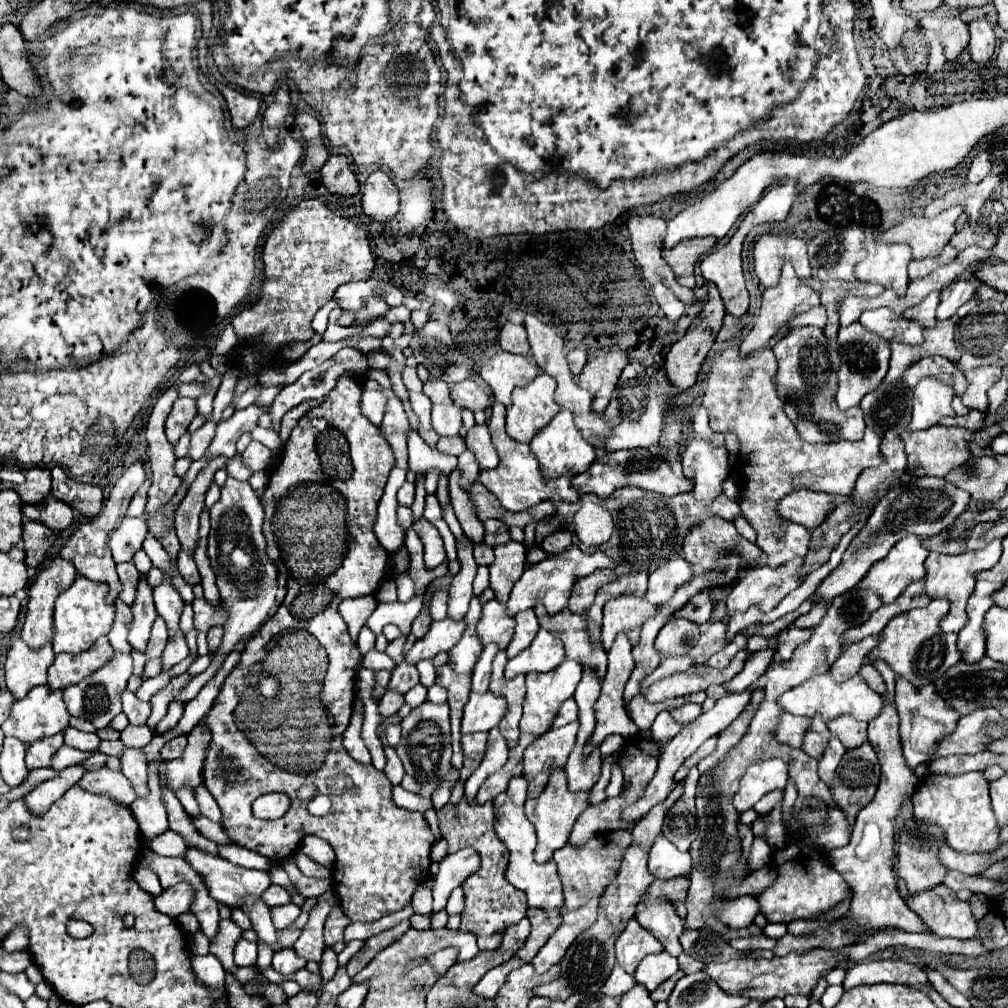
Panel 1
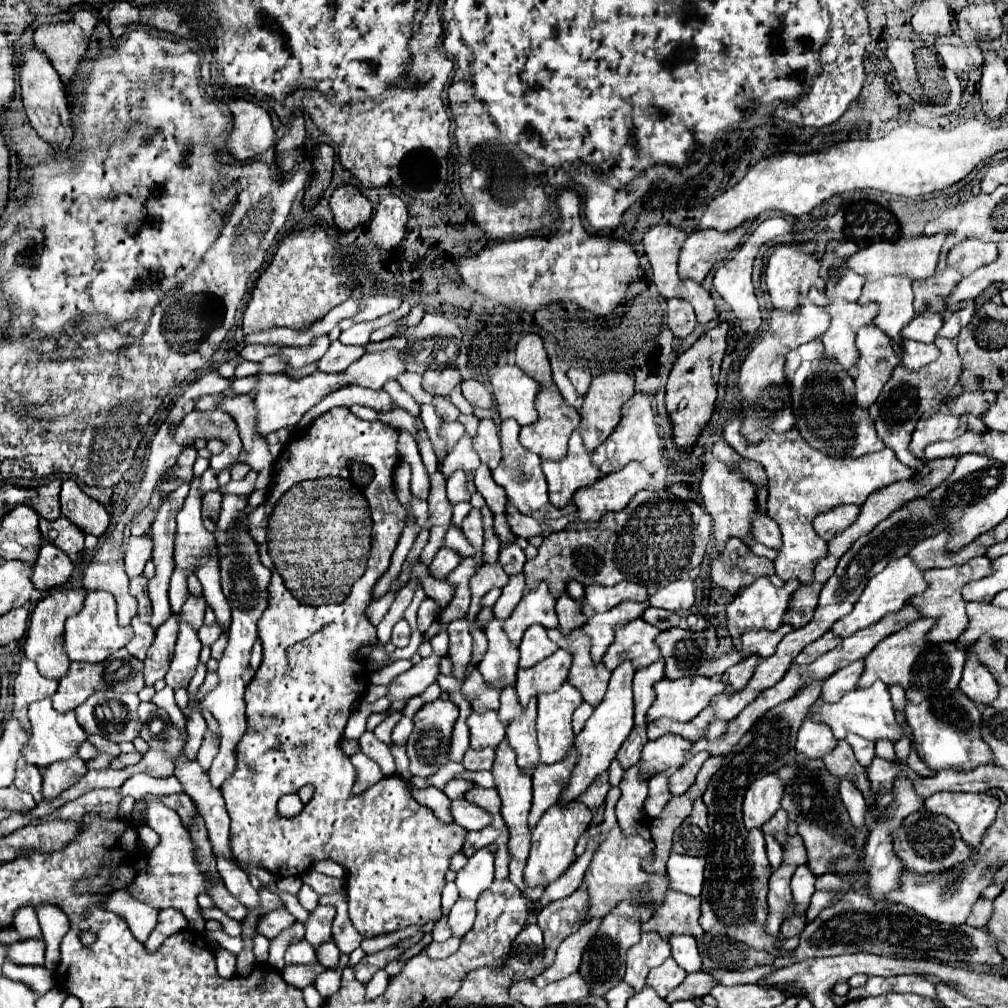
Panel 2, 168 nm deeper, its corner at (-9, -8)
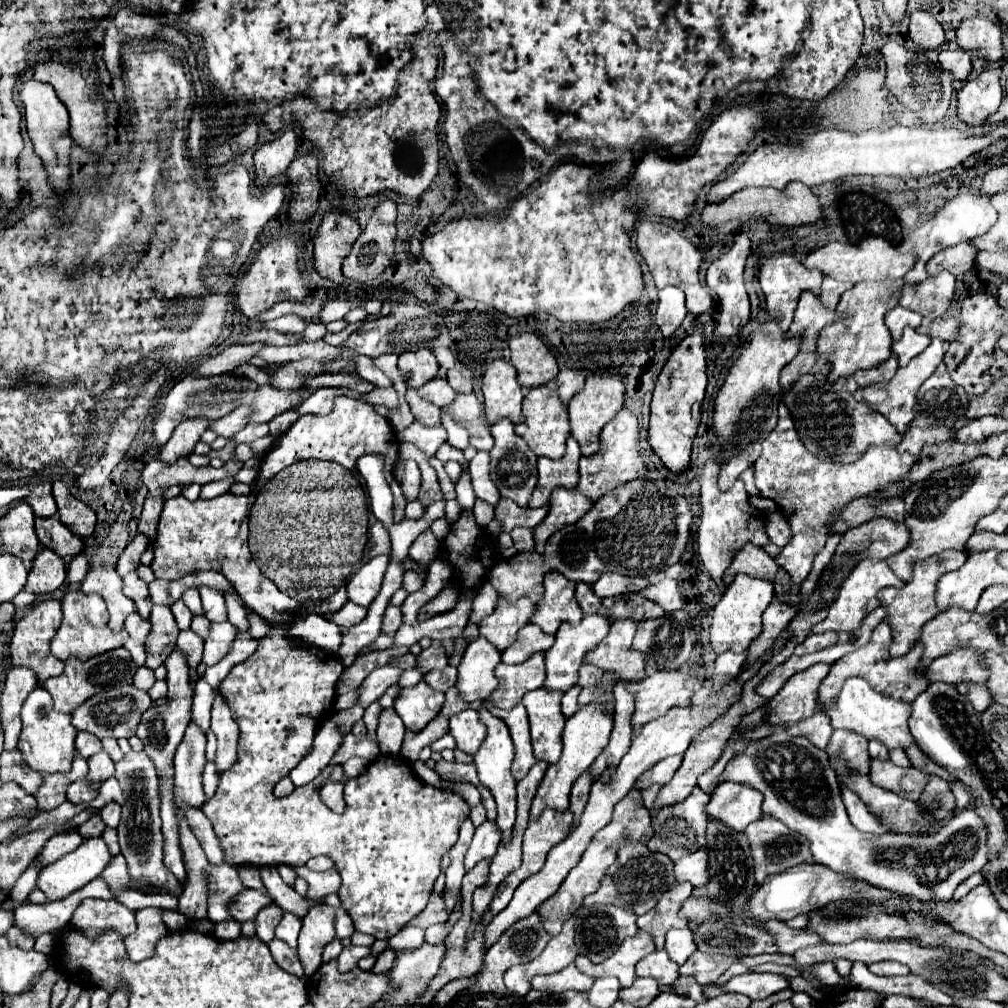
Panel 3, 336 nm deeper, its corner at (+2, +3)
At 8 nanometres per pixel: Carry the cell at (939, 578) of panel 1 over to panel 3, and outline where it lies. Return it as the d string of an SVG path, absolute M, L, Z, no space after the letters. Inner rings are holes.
M944 550L936 556L916 562L914 564L914 578L906 586L902 586L900 590L898 588L884 588L882 590L882 606L888 606L886 622L890 622L890 626L894 628L894 642L890 646L892 656L906 654L920 640L924 624L940 614L940 610L936 608L936 584L938 584L940 576L944 576L946 572L962 568L966 558L968 558L968 554L964 550Z

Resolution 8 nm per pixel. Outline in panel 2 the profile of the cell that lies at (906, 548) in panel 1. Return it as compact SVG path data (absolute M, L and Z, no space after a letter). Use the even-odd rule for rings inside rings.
M905 555L905 557L893 559L881 573L877 573L875 577L869 579L869 583L863 589L861 597L857 599L853 611L833 625L833 633L839 635L839 637L849 637L849 635L853 635L859 629L877 623L885 613L899 611L911 597L921 595L925 591L925 587L927 587L927 581L923 579L923 571L911 561L911 557Z

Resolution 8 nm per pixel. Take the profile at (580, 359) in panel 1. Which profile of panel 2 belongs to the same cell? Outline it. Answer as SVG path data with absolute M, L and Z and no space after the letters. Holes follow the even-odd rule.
M569 369L567 377L571 379L571 383L577 389L579 397L583 397L589 391L589 385L591 385L591 373L589 371L585 371L585 369Z

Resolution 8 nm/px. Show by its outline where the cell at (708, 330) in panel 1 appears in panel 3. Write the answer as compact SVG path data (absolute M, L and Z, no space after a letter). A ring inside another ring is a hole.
M694 332L686 336L670 354L662 372L658 374L652 406L650 406L650 428L648 440L652 450L660 456L670 472L684 472L690 464L690 448L700 424L700 406L706 392L706 348L704 334Z

